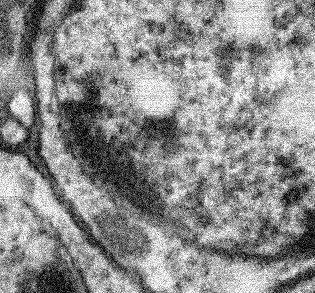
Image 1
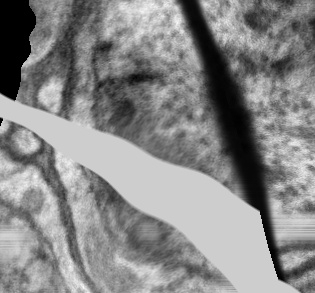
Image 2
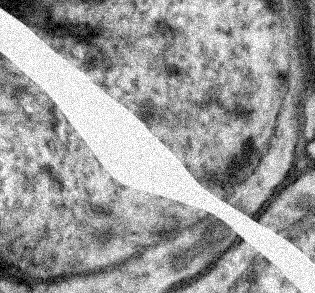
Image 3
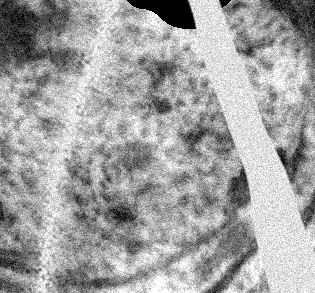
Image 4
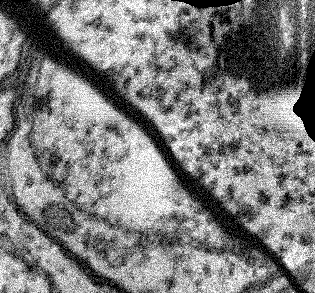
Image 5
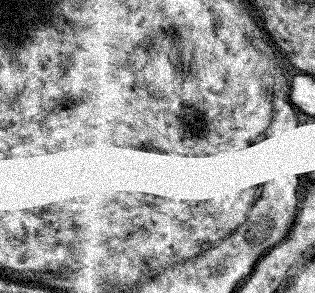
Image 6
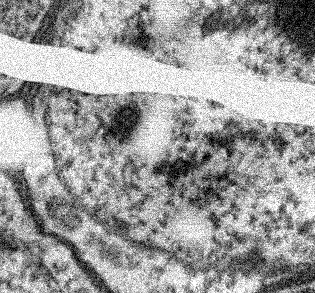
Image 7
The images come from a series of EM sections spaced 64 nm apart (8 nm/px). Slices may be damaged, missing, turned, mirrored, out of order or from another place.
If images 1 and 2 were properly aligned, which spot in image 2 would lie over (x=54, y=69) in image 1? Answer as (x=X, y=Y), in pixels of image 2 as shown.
(x=95, y=48)

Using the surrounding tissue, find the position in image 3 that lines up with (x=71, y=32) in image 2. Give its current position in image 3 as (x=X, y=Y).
(x=314, y=59)

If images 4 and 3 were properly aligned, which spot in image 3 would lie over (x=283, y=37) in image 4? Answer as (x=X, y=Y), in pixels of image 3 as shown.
(x=259, y=21)

